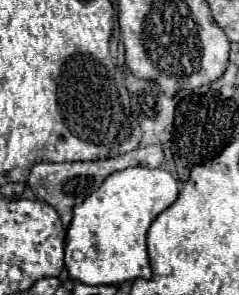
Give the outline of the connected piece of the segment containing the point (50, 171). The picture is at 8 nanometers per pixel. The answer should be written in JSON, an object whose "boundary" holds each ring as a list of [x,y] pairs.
{"boundary":[[[145,146],[145,148],[137,148],[133,152],[127,152],[123,156],[117,158],[107,158],[107,160],[97,160],[97,162],[65,162],[65,164],[55,164],[55,162],[39,162],[31,168],[31,174],[27,178],[27,184],[31,186],[31,190],[35,192],[35,196],[43,202],[49,202],[61,216],[61,222],[69,222],[71,214],[69,210],[77,204],[83,202],[85,196],[89,196],[93,190],[97,190],[97,186],[101,186],[101,182],[117,172],[117,170],[125,170],[129,166],[145,166],[145,168],[157,168],[163,162],[163,150],[161,146]]]}

